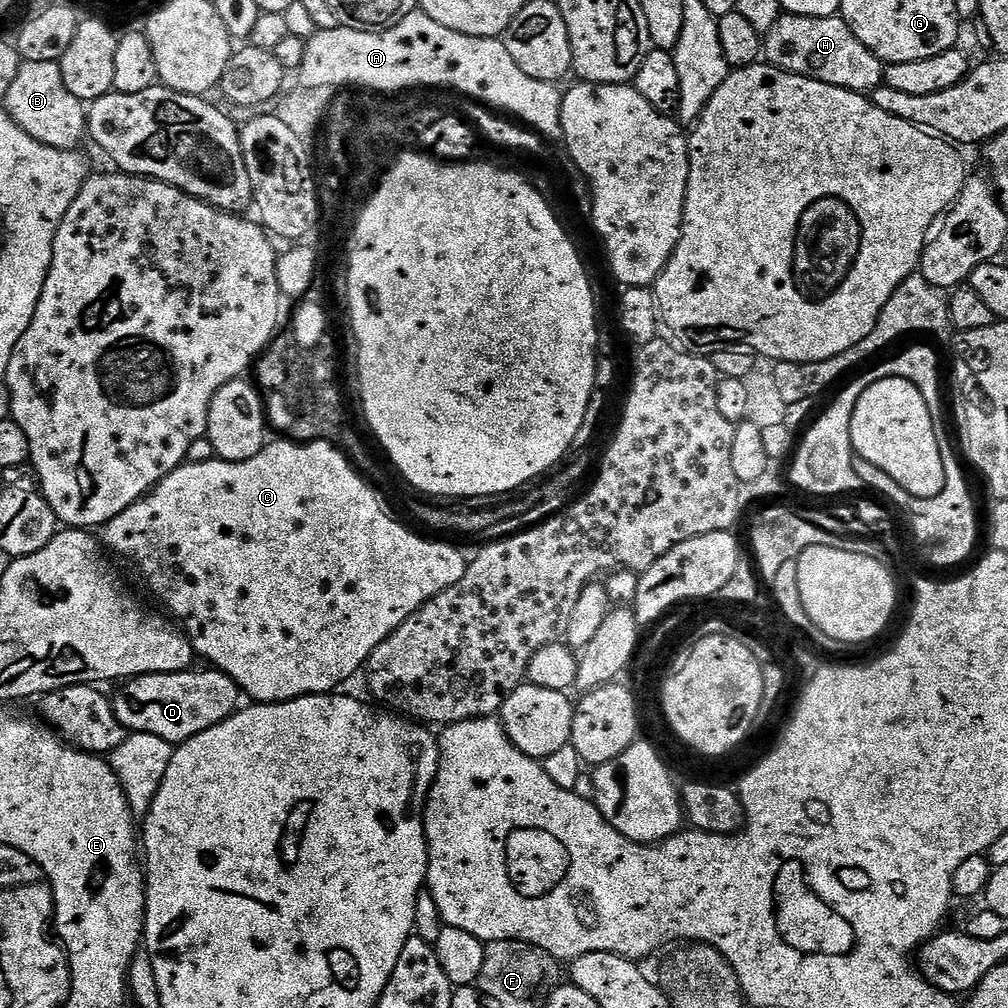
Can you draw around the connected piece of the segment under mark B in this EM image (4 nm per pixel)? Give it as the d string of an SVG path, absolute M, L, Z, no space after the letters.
M23 61L4 97L4 107L22 130L36 141L55 149L75 149L85 139L87 133L87 109L85 103L67 90L61 82L61 70L58 62Z

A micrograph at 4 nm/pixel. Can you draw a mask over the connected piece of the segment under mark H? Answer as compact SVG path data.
M837 14L826 18L799 17L798 34L788 30L784 34L786 42L778 50L788 58L779 60L783 72L793 72L830 86L845 88L851 92L872 94L884 84L884 61L872 53L865 44L850 30L843 16Z

